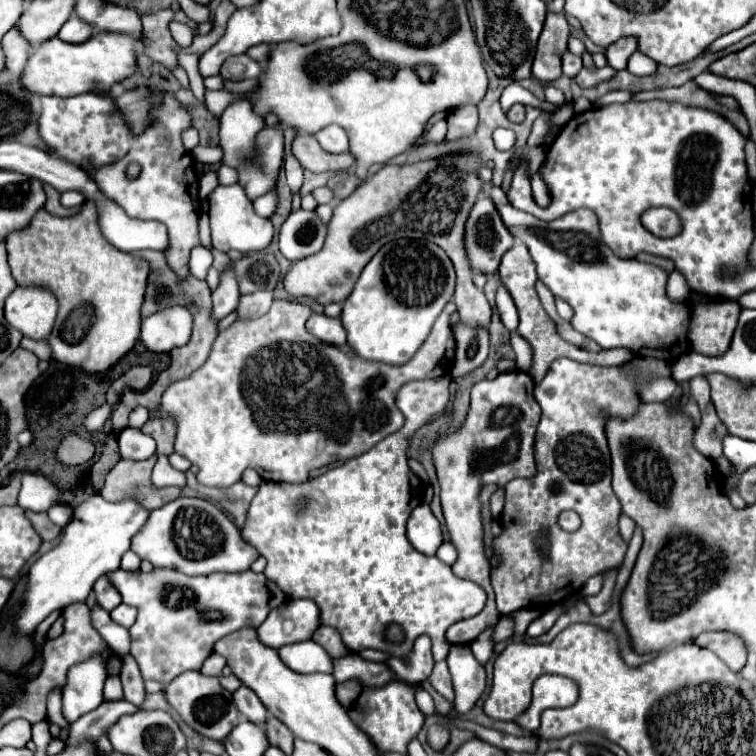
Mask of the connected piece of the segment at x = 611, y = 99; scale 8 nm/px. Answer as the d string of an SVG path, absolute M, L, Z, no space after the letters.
M614 91L614 93L608 93L600 99L596 99L594 105L602 107L602 105L610 105L610 103L628 103L632 97L634 97L634 93L630 93L630 91Z

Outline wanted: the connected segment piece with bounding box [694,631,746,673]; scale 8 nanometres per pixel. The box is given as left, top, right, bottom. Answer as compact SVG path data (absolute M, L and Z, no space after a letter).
M730 631L700 633L694 643L714 651L734 673L738 673L746 663L746 645L738 635Z

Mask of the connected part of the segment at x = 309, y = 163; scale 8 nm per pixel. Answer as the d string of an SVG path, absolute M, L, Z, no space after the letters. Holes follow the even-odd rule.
M298 135L292 141L292 155L300 161L300 165L308 171L344 171L354 165L352 155L332 155L320 147L314 135ZM326 167L344 167L344 169L326 169Z

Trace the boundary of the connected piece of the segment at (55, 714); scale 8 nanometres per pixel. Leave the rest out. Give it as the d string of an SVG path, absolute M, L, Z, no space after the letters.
M52 691L48 697L48 721L56 723L60 729L66 729L70 723L62 715L62 695L60 691Z

